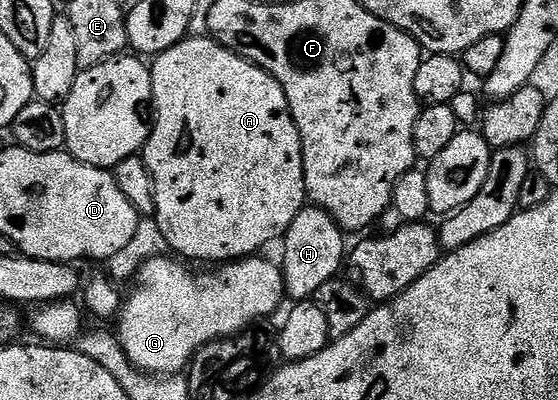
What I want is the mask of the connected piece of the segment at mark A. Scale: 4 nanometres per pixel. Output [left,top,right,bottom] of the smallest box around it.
[143,37,306,265]

